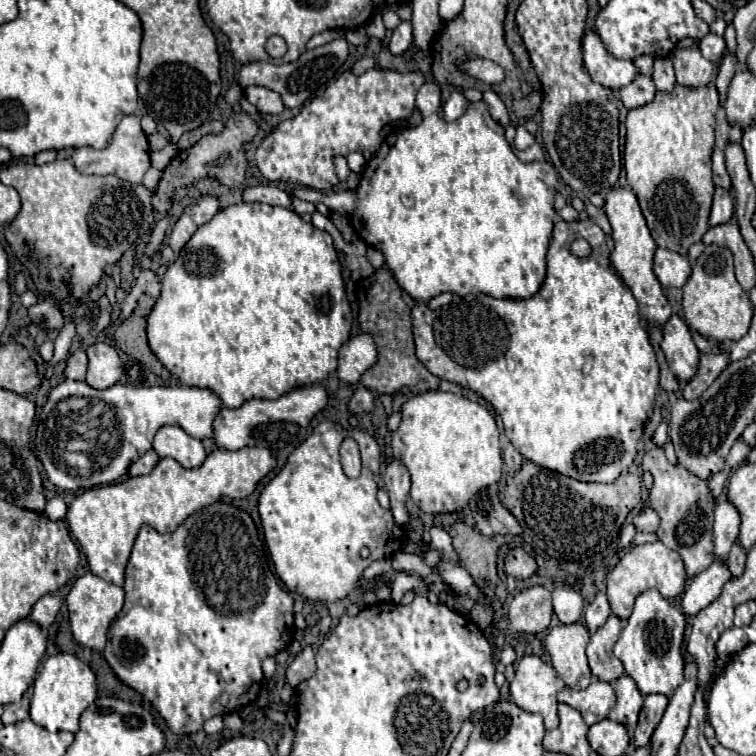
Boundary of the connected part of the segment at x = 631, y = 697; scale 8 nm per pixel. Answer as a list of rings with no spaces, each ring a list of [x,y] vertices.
[[[622,675],[616,683],[614,683],[614,691],[618,697],[616,707],[610,711],[610,719],[616,723],[622,723],[628,733],[632,735],[632,731],[636,729],[636,721],[638,721],[638,713],[642,709],[642,695],[634,683],[632,677]]]

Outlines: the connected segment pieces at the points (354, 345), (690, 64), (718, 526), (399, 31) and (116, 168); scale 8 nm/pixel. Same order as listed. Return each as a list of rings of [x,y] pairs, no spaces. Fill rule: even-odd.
[[[368,335],[352,337],[338,351],[338,379],[344,383],[358,383],[362,373],[376,361],[376,345]]]
[[[676,49],[670,59],[676,69],[678,85],[696,89],[710,83],[714,65],[708,63],[708,59],[704,59],[698,49]]]
[[[720,499],[720,503],[714,509],[714,559],[718,561],[726,561],[730,547],[736,541],[738,535],[738,527],[740,527],[740,515],[736,511],[736,507],[732,507],[732,503],[728,503],[726,499]]]
[[[402,21],[396,29],[394,29],[394,35],[390,39],[390,51],[394,55],[402,55],[406,53],[414,43],[414,35],[412,35],[412,25],[408,21]]]
[[[126,115],[120,125],[116,127],[112,141],[106,149],[92,149],[92,147],[78,147],[72,157],[76,169],[80,173],[92,173],[92,175],[116,175],[130,183],[142,183],[144,173],[150,167],[150,149],[148,139],[140,127],[140,119],[136,115]]]

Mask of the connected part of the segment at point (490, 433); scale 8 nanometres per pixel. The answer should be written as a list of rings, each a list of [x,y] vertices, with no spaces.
[[[428,391],[408,399],[402,405],[402,423],[396,433],[392,433],[392,453],[400,459],[410,477],[412,477],[412,501],[426,513],[450,513],[460,511],[468,505],[468,499],[490,485],[496,485],[502,477],[502,451],[500,451],[500,431],[492,417],[492,413],[462,395],[444,393],[444,391]]]

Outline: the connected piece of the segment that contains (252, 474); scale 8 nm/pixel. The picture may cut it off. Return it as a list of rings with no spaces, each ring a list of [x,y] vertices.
[[[244,447],[240,451],[216,449],[198,469],[184,469],[178,461],[166,457],[148,475],[86,489],[68,505],[66,521],[88,557],[90,571],[108,583],[124,585],[124,569],[142,525],[150,525],[158,533],[172,533],[192,513],[216,503],[220,497],[248,497],[258,481],[272,471],[274,463],[272,451],[264,447]]]

